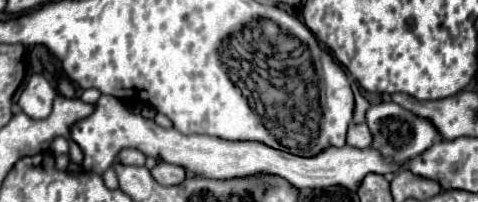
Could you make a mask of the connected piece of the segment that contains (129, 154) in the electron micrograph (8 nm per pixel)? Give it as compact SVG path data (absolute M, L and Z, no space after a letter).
M132 147L122 149L120 155L118 155L118 159L120 159L120 163L124 163L124 165L144 165L144 161L146 161L144 153L138 151L138 149L132 149Z

